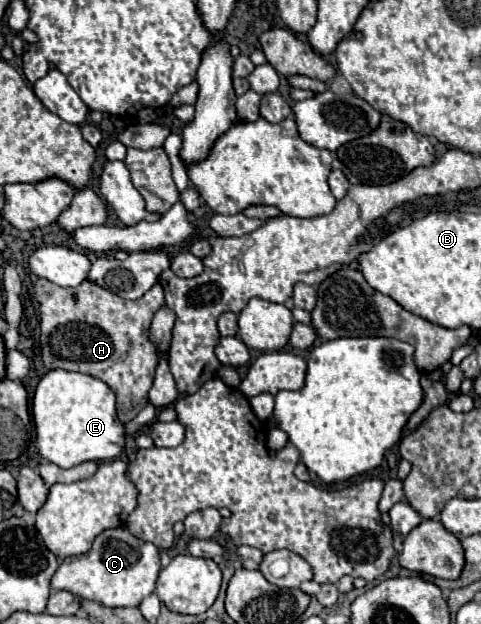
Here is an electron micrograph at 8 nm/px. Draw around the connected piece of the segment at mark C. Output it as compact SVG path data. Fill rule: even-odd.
M126 526L104 530L92 542L92 548L74 558L66 558L52 576L52 590L68 590L80 598L100 602L108 608L136 608L156 590L160 572L158 548L150 542L138 540Z

